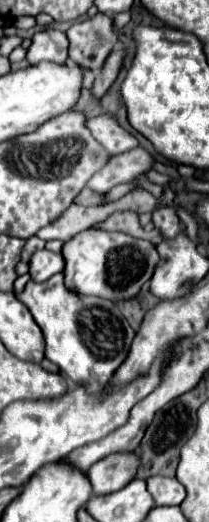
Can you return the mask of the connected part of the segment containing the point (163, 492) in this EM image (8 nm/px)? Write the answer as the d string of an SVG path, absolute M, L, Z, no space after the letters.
M151 476L147 480L147 490L153 496L155 506L171 506L181 504L185 498L185 488L175 478L165 476Z

